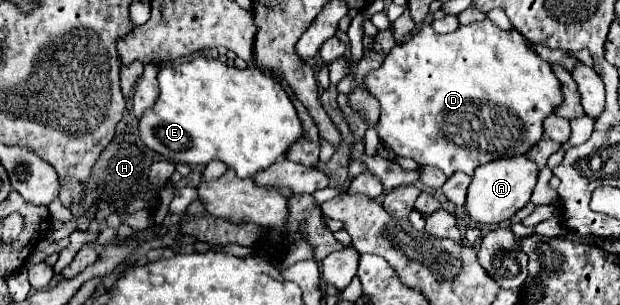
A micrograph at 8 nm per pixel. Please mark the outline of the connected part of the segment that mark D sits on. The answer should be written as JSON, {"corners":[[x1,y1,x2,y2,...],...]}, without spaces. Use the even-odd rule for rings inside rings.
{"corners":[[489,19,481,21,481,23,471,23,471,25,463,25,453,33,441,35,437,31,433,31,431,25,423,25,411,39,407,39,405,43,395,45,383,65,379,69,373,69,371,73,365,75,363,79,365,89,379,101,379,123,377,123,377,135,381,141,385,141,387,147,391,147,399,157,411,157,415,159,421,167,431,165,441,169,447,177,451,177,457,171,463,171,467,175,473,175,475,167,485,165,489,161,501,159,501,157,513,157,513,155,523,155,527,153,537,141,541,141,543,137,543,119,547,115,551,115,555,111,557,105,561,105,563,95,561,95,561,83,557,81,557,77,551,71,551,65,547,61,543,61,527,43,527,39,519,33,519,31,501,31,499,27,495,27]]}

